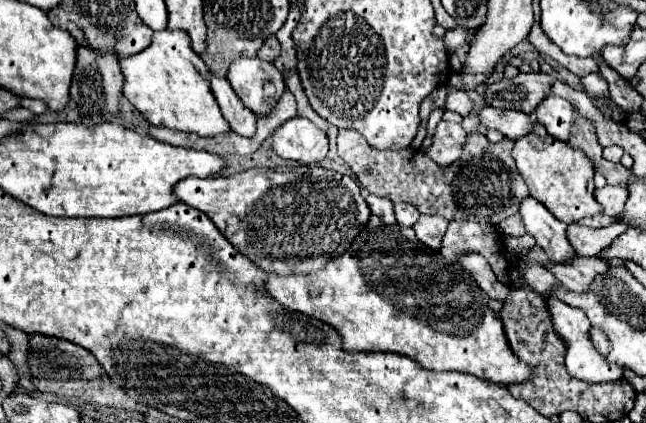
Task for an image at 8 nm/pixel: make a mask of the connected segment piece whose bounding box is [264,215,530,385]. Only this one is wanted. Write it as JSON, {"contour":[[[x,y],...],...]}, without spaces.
{"contour":[[[376,215],[370,217],[370,221],[364,225],[364,229],[360,231],[360,235],[354,239],[352,243],[352,251],[346,251],[344,255],[332,257],[328,259],[328,263],[320,269],[320,271],[312,271],[312,273],[292,273],[292,275],[276,275],[276,273],[268,273],[268,279],[264,283],[264,289],[268,291],[268,295],[280,303],[282,307],[288,307],[292,311],[316,317],[328,325],[332,325],[344,341],[344,349],[346,351],[394,351],[394,353],[402,353],[412,357],[414,361],[418,361],[422,367],[426,369],[434,369],[434,371],[464,371],[482,379],[488,379],[496,385],[508,385],[508,383],[520,383],[526,381],[530,377],[530,367],[526,363],[522,363],[520,359],[516,359],[516,355],[512,355],[504,329],[502,329],[502,321],[496,317],[496,313],[488,307],[488,295],[484,295],[484,291],[480,291],[478,283],[474,283],[462,269],[458,269],[458,265],[454,265],[452,261],[444,259],[438,251],[432,251],[428,247],[424,247],[418,239],[412,239],[412,229],[410,227],[400,227],[398,223],[394,225],[386,225],[384,221],[380,221]]]}

